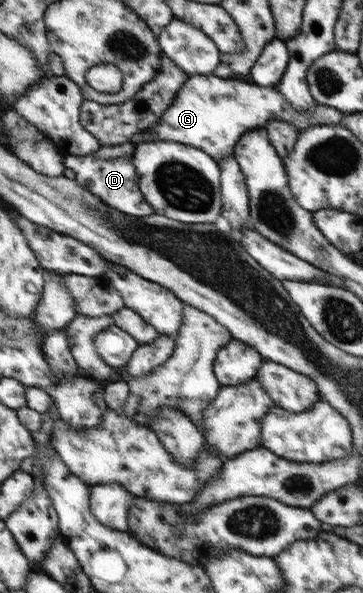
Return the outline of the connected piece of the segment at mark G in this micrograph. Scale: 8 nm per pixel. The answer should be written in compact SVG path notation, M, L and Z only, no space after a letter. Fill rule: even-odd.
M212 74L188 75L181 89L175 94L173 102L163 112L158 124L143 130L144 136L140 136L138 144L149 141L185 143L205 151L205 154L220 162L222 158L232 156L237 142L246 133L256 128L265 129L268 122L274 118L288 122L298 132L308 126L339 125L344 116L344 113L333 107L317 103L307 110L298 111L283 95L273 90L273 87L259 87L247 81L223 79Z

